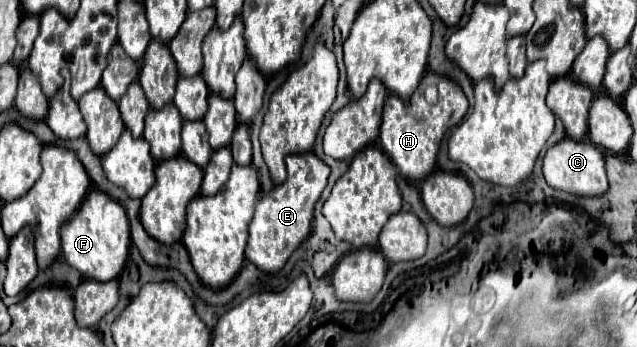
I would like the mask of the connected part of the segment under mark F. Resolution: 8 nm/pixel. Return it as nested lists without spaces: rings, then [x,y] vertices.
[[[91,189],[81,203],[79,211],[61,227],[61,251],[71,267],[75,267],[85,279],[109,281],[115,279],[129,255],[129,221],[125,209],[99,189]]]

